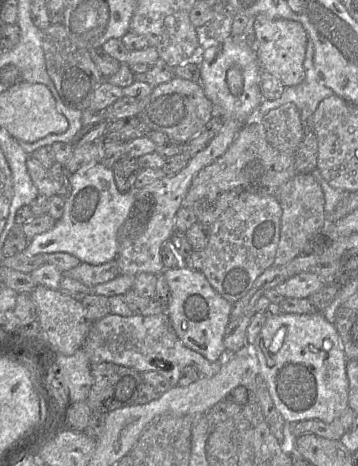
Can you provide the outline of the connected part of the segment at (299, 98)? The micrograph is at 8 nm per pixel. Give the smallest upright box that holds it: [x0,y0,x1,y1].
[257,37,333,121]

